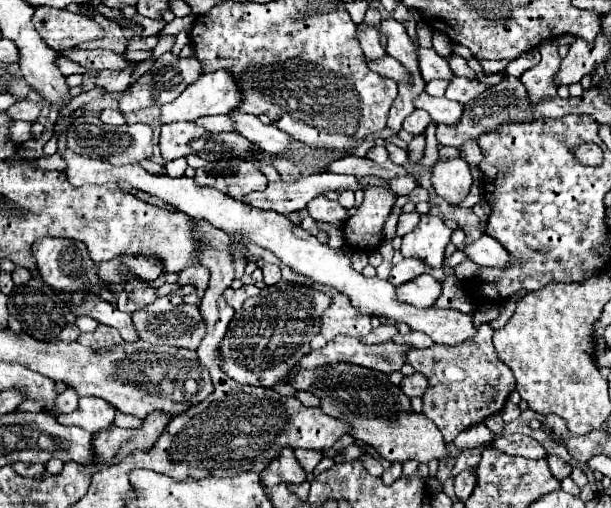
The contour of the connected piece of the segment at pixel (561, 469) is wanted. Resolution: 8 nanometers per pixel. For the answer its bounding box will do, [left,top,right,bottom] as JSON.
[547,455,571,481]

